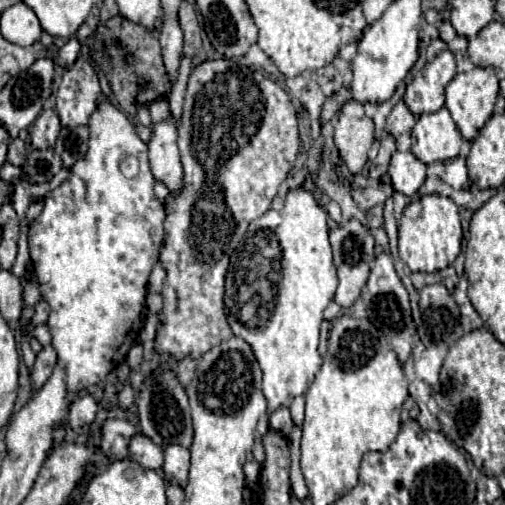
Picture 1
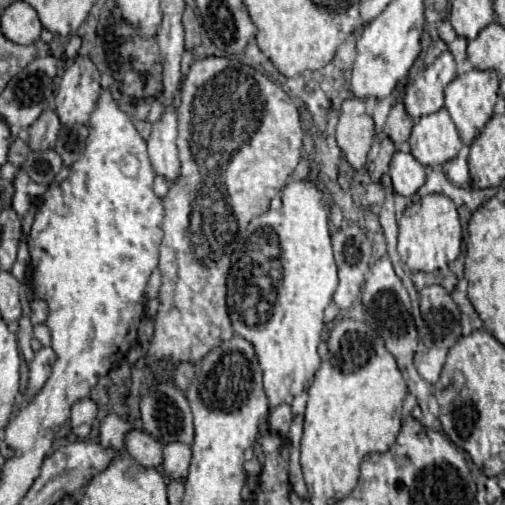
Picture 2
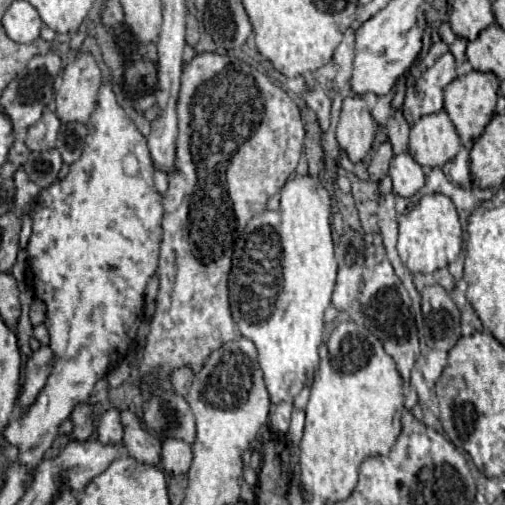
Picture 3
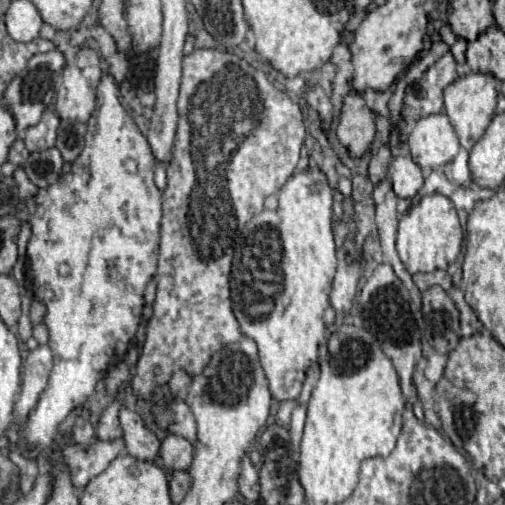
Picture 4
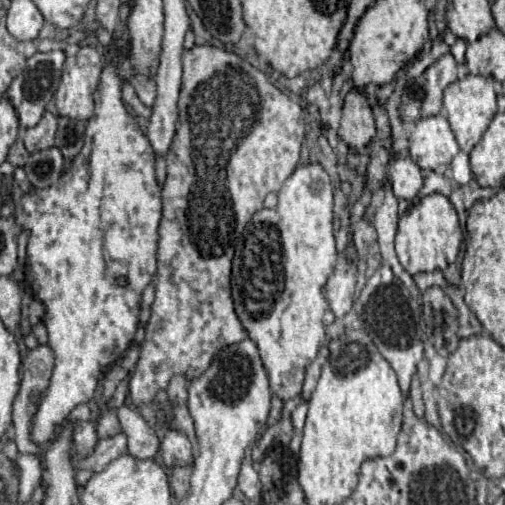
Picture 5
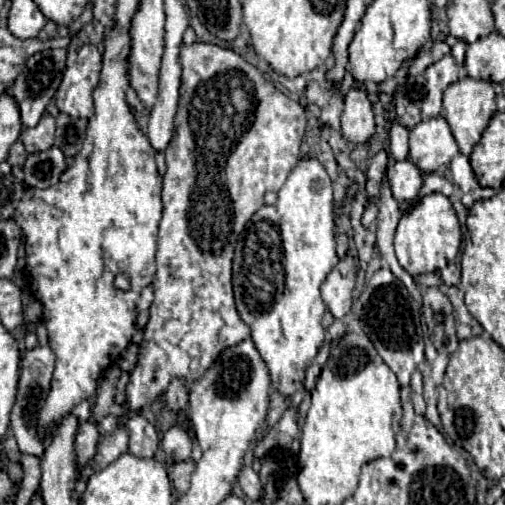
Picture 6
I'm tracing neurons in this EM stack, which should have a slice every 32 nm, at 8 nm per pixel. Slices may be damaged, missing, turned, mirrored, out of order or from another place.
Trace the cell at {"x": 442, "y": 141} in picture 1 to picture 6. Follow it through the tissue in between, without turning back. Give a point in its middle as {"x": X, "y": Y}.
{"x": 431, "y": 146}

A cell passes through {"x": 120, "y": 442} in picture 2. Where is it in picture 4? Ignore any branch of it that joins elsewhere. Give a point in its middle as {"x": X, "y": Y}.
{"x": 109, "y": 430}

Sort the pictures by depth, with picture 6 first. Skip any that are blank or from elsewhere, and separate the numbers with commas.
6, 5, 4, 3, 2, 1

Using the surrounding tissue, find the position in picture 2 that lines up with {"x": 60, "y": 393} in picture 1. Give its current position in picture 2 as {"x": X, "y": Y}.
{"x": 60, "y": 393}

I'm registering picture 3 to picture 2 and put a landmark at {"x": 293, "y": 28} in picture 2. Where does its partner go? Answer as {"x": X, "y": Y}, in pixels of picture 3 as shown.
{"x": 293, "y": 28}

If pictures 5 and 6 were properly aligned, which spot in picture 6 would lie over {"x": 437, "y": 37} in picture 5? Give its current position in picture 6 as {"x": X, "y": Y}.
{"x": 437, "y": 37}

